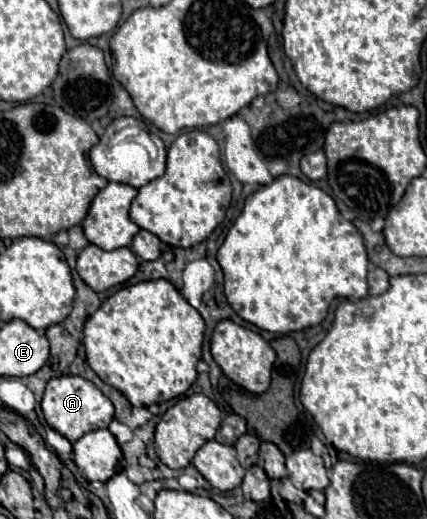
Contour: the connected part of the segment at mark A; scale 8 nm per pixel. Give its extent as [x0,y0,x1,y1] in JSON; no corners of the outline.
[41,374,113,442]

